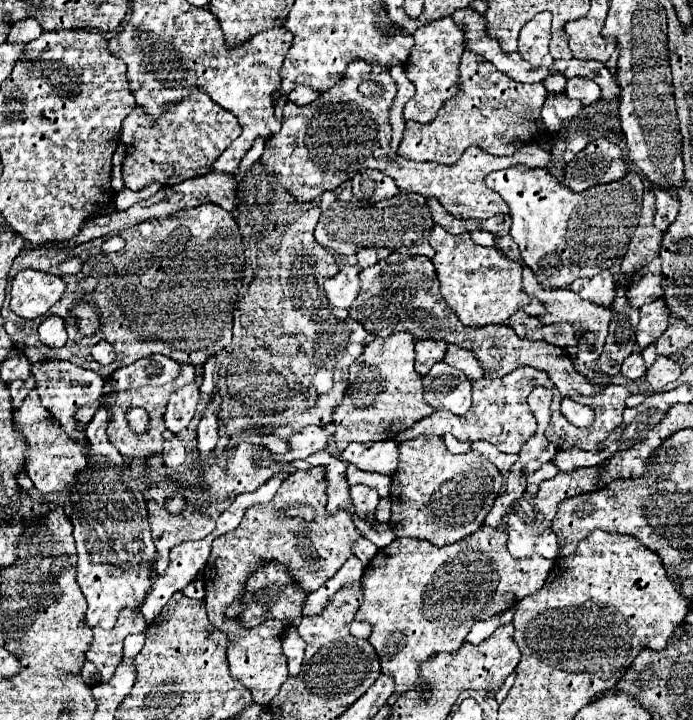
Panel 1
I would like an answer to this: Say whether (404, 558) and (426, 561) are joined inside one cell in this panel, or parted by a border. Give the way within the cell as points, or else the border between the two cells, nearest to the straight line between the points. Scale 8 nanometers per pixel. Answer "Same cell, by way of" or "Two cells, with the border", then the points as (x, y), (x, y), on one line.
Same cell, by way of (415, 560)

